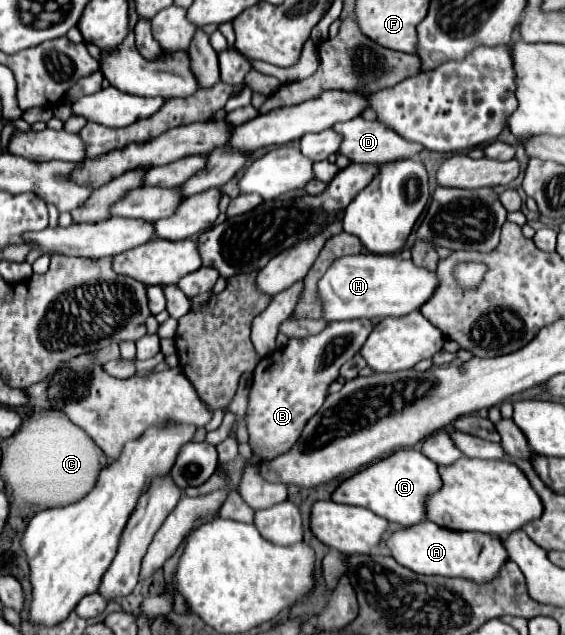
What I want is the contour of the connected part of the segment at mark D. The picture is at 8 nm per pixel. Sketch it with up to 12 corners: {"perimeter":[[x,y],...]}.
{"perimeter":[[382,121],[336,123],[340,153],[352,163],[392,163],[418,157]]}

